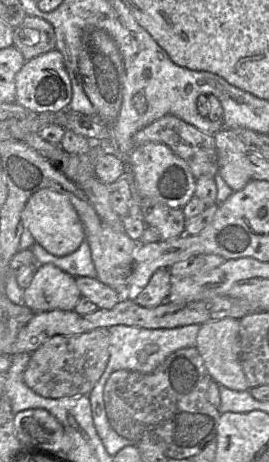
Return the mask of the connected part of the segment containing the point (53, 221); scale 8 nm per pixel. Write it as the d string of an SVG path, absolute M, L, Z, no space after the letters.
M52 188L39 189L29 197L22 211L21 220L35 242L56 256L71 254L79 248L86 237L83 223L68 197Z

